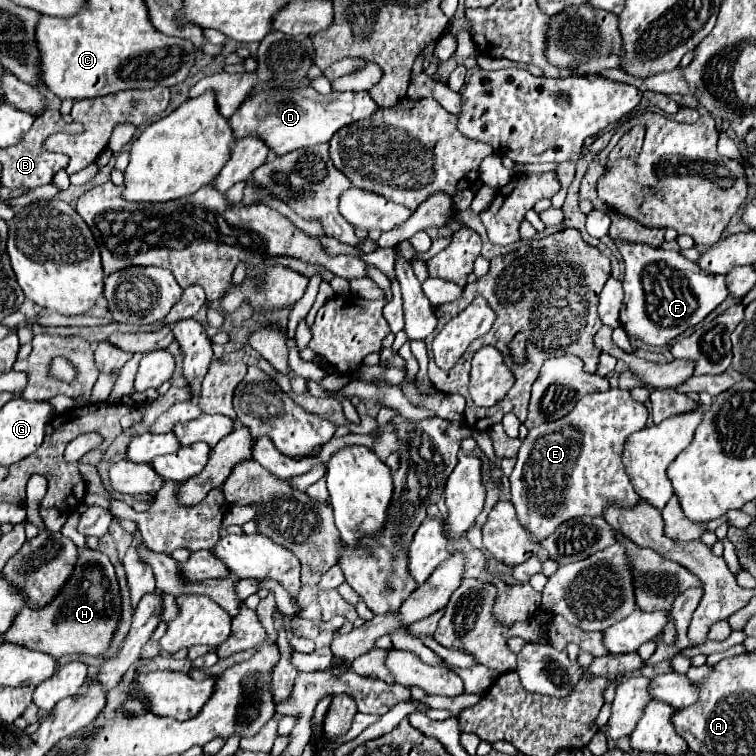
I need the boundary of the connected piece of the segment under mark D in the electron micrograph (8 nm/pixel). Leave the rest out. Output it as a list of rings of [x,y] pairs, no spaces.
[[[268,88],[262,92],[252,94],[252,98],[246,98],[246,102],[242,102],[242,106],[236,110],[234,116],[228,118],[230,128],[234,130],[236,140],[238,138],[246,138],[246,136],[258,136],[266,142],[266,146],[276,154],[288,154],[292,150],[298,148],[310,148],[322,142],[330,142],[330,138],[334,136],[336,130],[348,126],[350,122],[368,118],[370,114],[376,112],[376,104],[370,98],[368,92],[330,92],[326,96],[318,94],[314,88]]]

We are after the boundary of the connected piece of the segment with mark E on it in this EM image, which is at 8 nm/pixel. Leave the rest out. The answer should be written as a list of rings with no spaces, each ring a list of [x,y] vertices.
[[[610,388],[606,392],[586,394],[568,416],[556,422],[540,424],[528,432],[526,440],[518,450],[516,466],[510,474],[510,482],[512,482],[510,502],[514,504],[518,522],[522,522],[522,528],[526,528],[532,534],[535,542],[542,542],[553,534],[562,522],[568,522],[572,518],[602,516],[604,506],[608,502],[634,506],[634,502],[640,500],[630,484],[628,474],[624,472],[622,446],[630,434],[646,426],[646,418],[648,418],[646,406],[636,402],[630,396],[630,392],[620,388]]]

